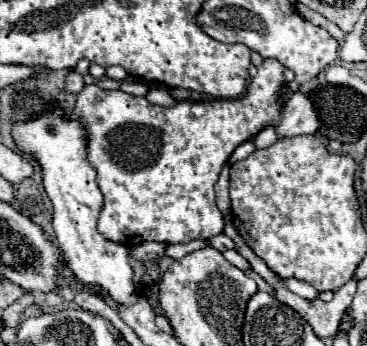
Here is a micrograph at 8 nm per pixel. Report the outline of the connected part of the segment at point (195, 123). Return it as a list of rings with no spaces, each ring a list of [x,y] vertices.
[[[265,59],[247,91],[237,99],[179,101],[175,107],[161,107],[149,103],[145,97],[127,95],[123,91],[107,91],[99,85],[85,85],[77,97],[71,119],[79,121],[87,131],[87,161],[97,171],[97,185],[105,199],[97,219],[99,233],[125,247],[133,247],[143,241],[175,245],[221,235],[225,221],[223,213],[217,209],[213,185],[237,145],[261,129],[279,123],[283,109],[279,103],[279,89],[283,83],[283,65],[275,59]]]

